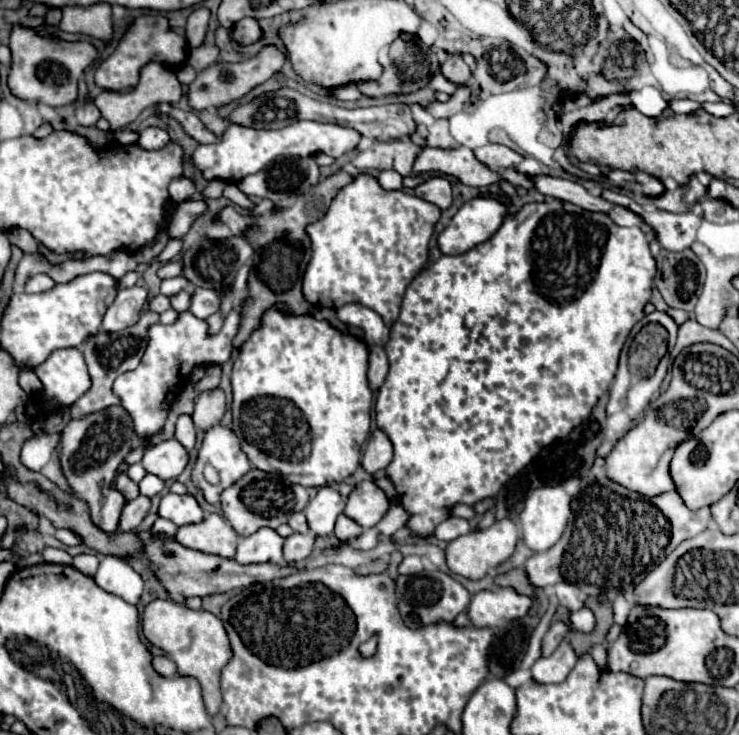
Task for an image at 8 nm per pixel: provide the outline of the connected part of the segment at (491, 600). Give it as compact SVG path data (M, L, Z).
M510 588L484 590L472 596L468 606L468 620L474 628L500 628L508 622L522 618L532 600L520 596Z

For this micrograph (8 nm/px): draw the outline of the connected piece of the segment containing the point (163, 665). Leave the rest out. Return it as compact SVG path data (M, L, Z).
M156 656L156 666L154 666L154 670L156 670L160 676L164 676L164 678L174 678L174 676L176 676L176 666L174 666L174 662L172 662L170 658L166 658L166 656Z

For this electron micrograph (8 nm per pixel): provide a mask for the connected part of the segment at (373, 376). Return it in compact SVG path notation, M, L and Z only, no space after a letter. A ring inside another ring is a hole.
M370 346L370 368L368 368L368 384L372 390L378 390L388 374L386 352L382 346Z

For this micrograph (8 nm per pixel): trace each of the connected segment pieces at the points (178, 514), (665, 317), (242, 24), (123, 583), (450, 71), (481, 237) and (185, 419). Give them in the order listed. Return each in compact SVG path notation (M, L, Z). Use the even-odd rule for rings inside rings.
M166 494L158 508L160 518L172 520L176 526L198 524L204 520L204 510L192 494Z
M652 312L652 314L646 314L644 318L642 318L642 322L646 324L646 322L658 322L658 324L662 324L666 330L668 330L668 334L670 334L670 338L668 338L668 346L674 346L674 342L676 342L676 332L678 332L678 326L676 326L676 322L672 320L672 316L670 314L666 314L666 312Z
M242 18L242 20L238 20L238 22L234 24L234 28L232 28L232 38L234 38L238 44L242 44L242 46L254 44L254 42L262 40L262 28L260 28L260 24L258 24L256 18Z
M102 558L94 580L100 588L124 598L130 604L140 600L142 578L134 574L132 566L120 558Z
M454 54L454 56L448 56L448 60L444 62L442 74L444 74L450 82L466 84L466 80L470 78L470 68L468 68L468 64L462 60L460 54Z
M474 198L466 202L438 236L444 254L464 254L486 242L502 226L506 216L514 212L494 198Z
M184 414L178 418L176 422L176 440L186 448L186 450L192 450L194 444L196 444L196 426L192 422L192 416L190 414Z

